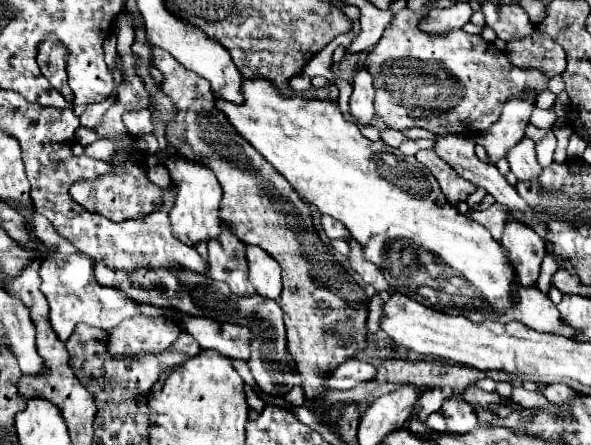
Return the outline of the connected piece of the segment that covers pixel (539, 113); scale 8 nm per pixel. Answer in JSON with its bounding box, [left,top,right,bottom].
[531,109,557,129]

